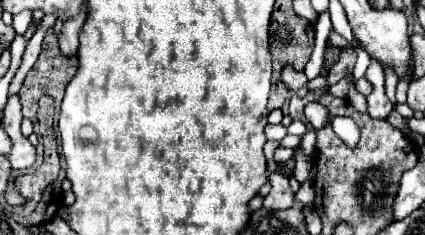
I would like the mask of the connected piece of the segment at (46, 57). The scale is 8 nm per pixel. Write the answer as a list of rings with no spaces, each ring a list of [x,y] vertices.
[[[48,29],[40,57],[36,65],[28,71],[22,89],[18,93],[22,101],[22,113],[28,119],[36,119],[36,109],[38,109],[38,99],[42,95],[50,97],[64,97],[64,89],[68,81],[74,77],[78,69],[78,59],[76,57],[64,57],[58,49],[58,39]]]

